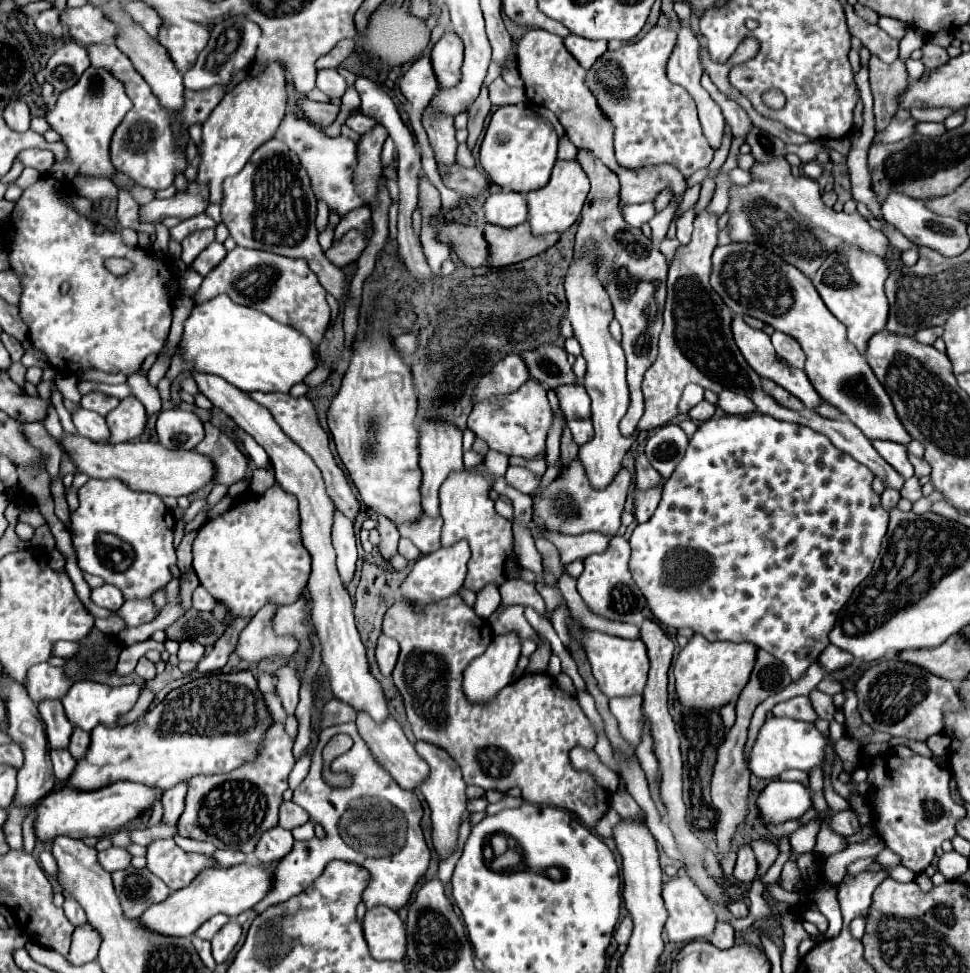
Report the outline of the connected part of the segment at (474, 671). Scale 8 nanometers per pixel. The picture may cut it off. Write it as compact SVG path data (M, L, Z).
M515 634L495 636L489 648L463 674L463 694L473 704L491 702L509 682L519 660L521 640Z

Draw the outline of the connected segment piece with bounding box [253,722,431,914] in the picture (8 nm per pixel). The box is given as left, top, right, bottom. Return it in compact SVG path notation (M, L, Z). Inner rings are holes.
M353 722L329 726L321 732L319 744L313 754L313 764L309 770L309 776L301 782L301 786L293 794L293 802L299 804L303 810L309 812L313 822L319 822L327 836L323 840L313 838L309 842L295 842L293 850L277 864L277 890L265 898L265 902L259 902L253 910L261 914L265 908L285 902L291 896L301 894L307 886L311 886L325 870L325 866L331 860L345 860L363 866L369 872L369 884L363 892L363 902L367 908L385 904L393 910L407 904L417 880L425 874L429 866L429 848L425 844L423 832L421 832L421 816L423 806L417 800L413 792L403 790L389 774L387 770L381 770L377 762L373 762L373 756L369 754L369 748L365 742L361 742L361 736L357 734L357 728ZM335 734L349 734L353 738L353 746L349 752L337 756L329 770L335 774L347 772L353 776L353 782L349 786L329 786L323 780L323 756L321 750Z

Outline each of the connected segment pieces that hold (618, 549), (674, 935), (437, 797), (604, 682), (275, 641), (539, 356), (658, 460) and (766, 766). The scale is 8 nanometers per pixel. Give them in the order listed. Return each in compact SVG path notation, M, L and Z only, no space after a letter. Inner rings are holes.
M615 536L609 544L609 548L603 554L591 554L585 558L585 570L581 578L577 580L577 590L585 604L601 618L615 620L615 622L629 622L629 624L641 624L645 614L645 596L641 594L639 586L633 582L633 576L629 574L629 542L621 536Z
M689 876L671 878L663 892L669 910L665 928L671 942L693 942L713 932L717 922L715 912Z
M417 742L415 746L417 754L429 764L429 776L423 780L421 784L421 792L425 796L427 806L431 808L431 828L433 828L433 848L439 854L439 860L449 858L455 848L457 848L457 840L459 840L459 826L463 820L463 814L467 812L467 784L461 778L461 770L459 766L453 762L453 758L449 758L449 754L445 754L445 750L437 748L437 746L429 746L425 742Z
M587 630L579 634L581 646L585 646L585 654L591 664L591 672L601 688L603 694L607 696L633 696L633 694L643 694L645 682L647 682L647 670L649 670L649 658L647 658L647 648L643 640L625 640L617 636L609 636L603 632Z
M275 602L265 604L241 632L235 652L243 660L263 660L263 658L273 658L273 656L287 658L293 652L297 652L299 642L293 636L277 636L273 632L271 620L273 620L275 610L277 610Z
M545 344L535 350L521 352L521 358L527 364L529 376L547 388L575 382L575 374L567 362L567 352L555 344Z
M671 422L671 424L665 424L665 426L657 428L649 436L649 440L645 444L645 456L649 458L653 468L663 478L669 478L673 474L675 466L685 456L687 444L689 444L687 434L681 430L681 426Z
M771 716L765 720L763 728L759 730L757 742L751 750L749 770L759 778L777 778L781 772L789 768L811 772L813 768L823 764L825 746L827 746L827 738L815 728L815 724Z

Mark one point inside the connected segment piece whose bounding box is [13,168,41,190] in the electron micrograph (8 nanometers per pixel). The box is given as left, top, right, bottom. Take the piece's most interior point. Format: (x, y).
(29, 176)

